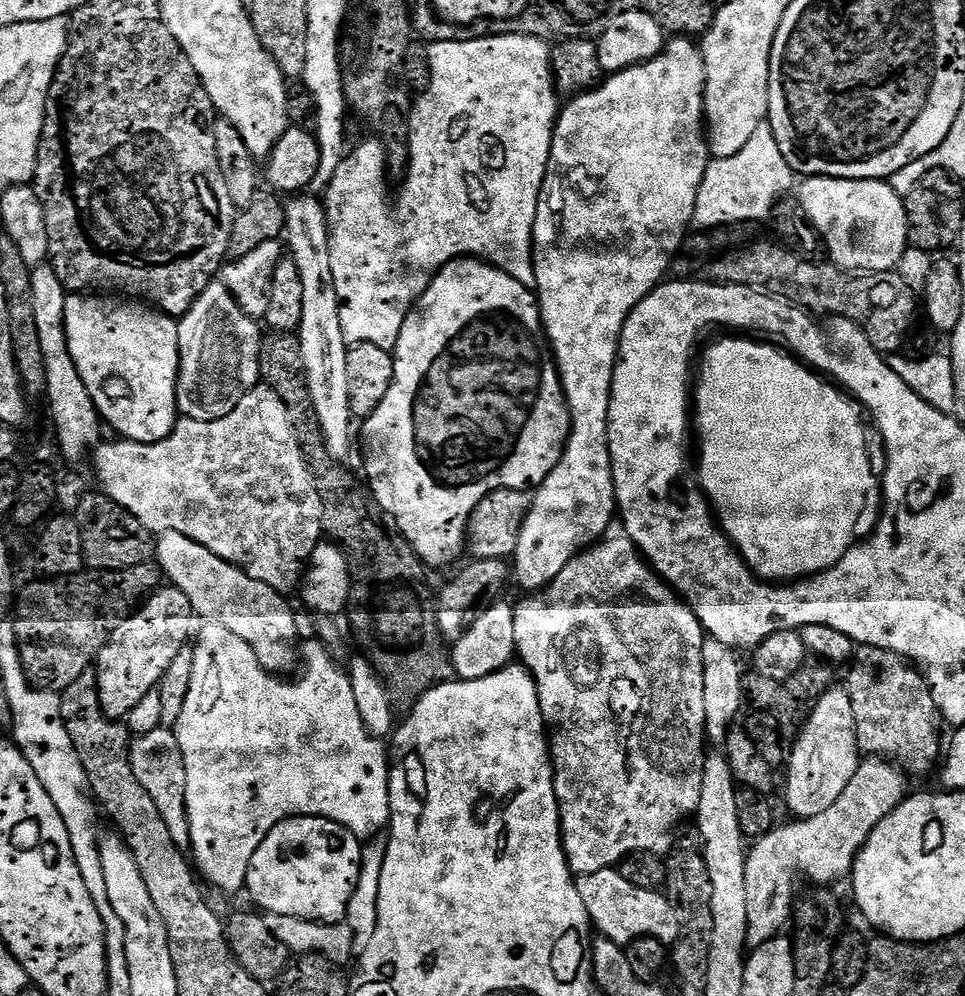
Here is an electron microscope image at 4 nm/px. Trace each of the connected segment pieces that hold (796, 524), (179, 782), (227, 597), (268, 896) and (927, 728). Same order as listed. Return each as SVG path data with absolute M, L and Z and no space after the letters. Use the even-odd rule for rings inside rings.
M720 340L705 354L704 365L700 368L700 381L697 384L695 381L694 384L694 432L695 435L696 432L700 435L699 487L710 501L718 517L719 527L726 533L735 551L764 582L799 582L809 576L817 576L827 568L833 568L848 553L849 548L853 547L852 535L856 536L858 532L853 521L856 520L856 514L862 512L863 503L870 499L868 487L872 484L868 440L864 437L864 428L860 425L855 410L852 409L853 401L843 400L839 396L841 393L831 383L823 384L815 371L809 370L799 359L788 356L783 356L778 349L771 348L768 344L755 344L752 340Z
M161 726L150 733L137 735L130 744L130 759L134 778L138 778L146 794L154 798L154 806L158 806L158 814L162 814L162 822L166 822L170 838L174 838L174 842L181 850L187 849L192 839L186 811L186 766L182 750L176 741L175 731L171 727Z
M162 532L157 540L160 541L154 544L155 563L161 573L176 576L175 583L182 594L190 598L190 606L197 617L205 616L205 621L221 624L238 634L238 638L252 647L260 665L268 672L291 673L288 671L298 664L296 618L281 593L266 586L266 582L258 582L258 578L250 578L250 574L218 558L206 550L206 546L186 538L186 534Z
M296 816L283 820L251 856L245 891L261 911L301 920L341 923L348 915L348 902L360 875L356 845L362 842L340 824L319 816ZM319 837L320 845L316 842Z
M860 646L857 647L855 657L848 670L846 691L850 698L850 706L854 710L854 722L861 753L867 754L869 757L887 758L899 765L912 778L926 775L935 764L937 767L942 756L942 744L940 748L942 717L936 711L932 692L928 689L928 683L921 676L920 669L913 666L904 657L895 656L892 652L881 648Z

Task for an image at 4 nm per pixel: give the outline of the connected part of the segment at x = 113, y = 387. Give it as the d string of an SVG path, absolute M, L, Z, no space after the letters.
M68 294L64 297L64 339L66 341L66 356L76 367L80 375L81 385L97 384L91 389L92 402L96 411L102 417L103 423L108 424L123 439L136 440L140 444L153 444L166 438L176 427L172 420L172 372L168 372L168 380L164 384L152 384L152 364L156 348L156 324L168 324L172 317L167 316L160 320L164 314L152 316L155 307L144 312L147 303L137 302L132 298L117 298L112 294Z

